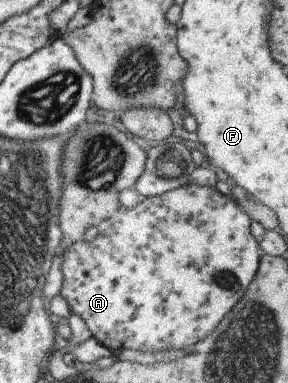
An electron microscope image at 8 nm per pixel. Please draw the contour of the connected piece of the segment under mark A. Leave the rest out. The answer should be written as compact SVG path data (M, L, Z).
M184 184L177 189L165 191L161 195L153 195L153 197L140 197L137 205L132 209L119 211L112 210L99 221L98 232L96 237L91 241L78 240L74 241L63 252L63 260L60 265L62 274L61 287L59 289L59 297L65 299L67 307L71 313L71 317L79 318L90 337L93 337L99 344L107 345L107 348L119 349L139 349L139 352L155 353L158 351L167 351L167 349L185 350L191 344L201 341L205 335L209 335L217 323L223 319L223 315L241 299L245 294L245 289L251 283L257 265L260 262L258 243L250 233L251 219L239 209L232 199L221 195L215 188L201 187L201 185Z

